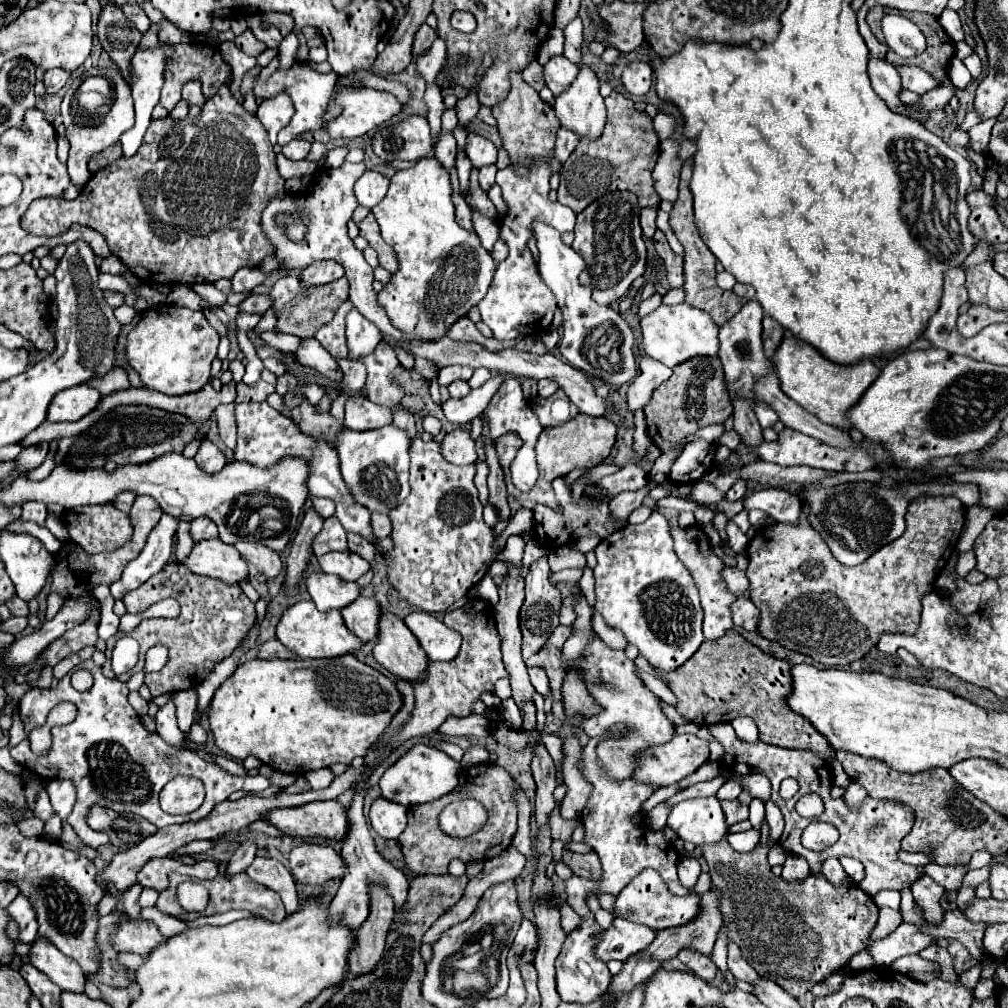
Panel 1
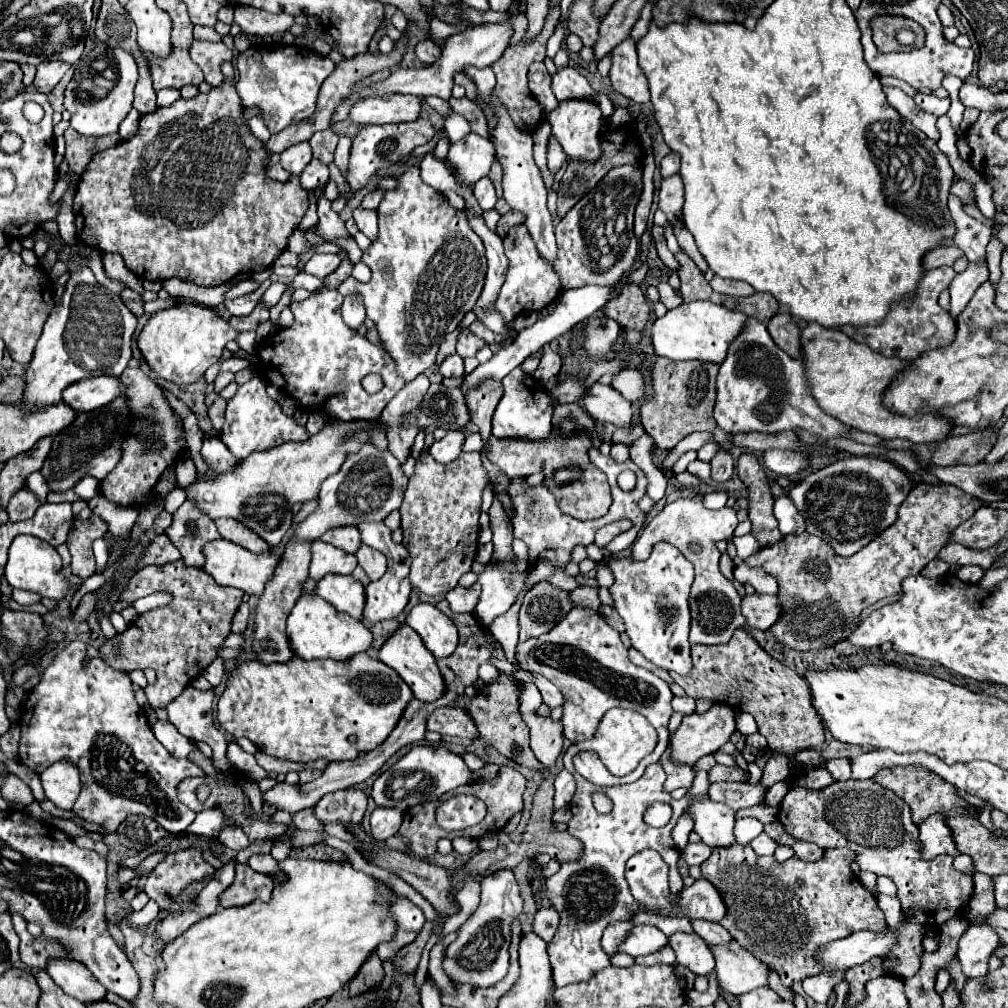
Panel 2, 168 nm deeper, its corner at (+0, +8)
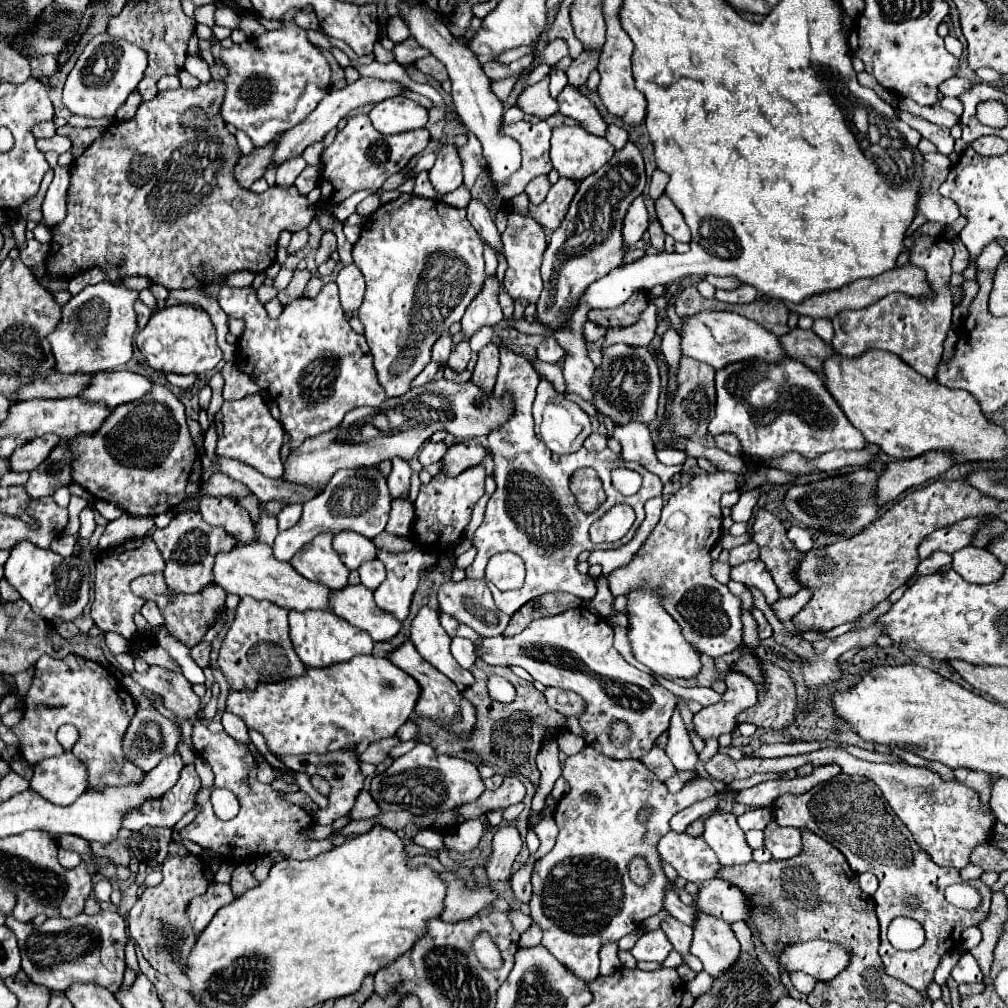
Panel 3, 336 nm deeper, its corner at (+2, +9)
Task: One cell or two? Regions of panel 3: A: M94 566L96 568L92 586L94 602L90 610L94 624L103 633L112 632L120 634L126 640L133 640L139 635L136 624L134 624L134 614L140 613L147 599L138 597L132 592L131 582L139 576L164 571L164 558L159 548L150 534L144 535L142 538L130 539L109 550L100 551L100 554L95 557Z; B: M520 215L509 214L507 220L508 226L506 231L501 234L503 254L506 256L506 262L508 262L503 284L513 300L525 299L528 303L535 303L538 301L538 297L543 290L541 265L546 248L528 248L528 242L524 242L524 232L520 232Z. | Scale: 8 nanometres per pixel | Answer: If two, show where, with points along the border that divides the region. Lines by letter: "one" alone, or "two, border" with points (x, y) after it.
A: one
B: one

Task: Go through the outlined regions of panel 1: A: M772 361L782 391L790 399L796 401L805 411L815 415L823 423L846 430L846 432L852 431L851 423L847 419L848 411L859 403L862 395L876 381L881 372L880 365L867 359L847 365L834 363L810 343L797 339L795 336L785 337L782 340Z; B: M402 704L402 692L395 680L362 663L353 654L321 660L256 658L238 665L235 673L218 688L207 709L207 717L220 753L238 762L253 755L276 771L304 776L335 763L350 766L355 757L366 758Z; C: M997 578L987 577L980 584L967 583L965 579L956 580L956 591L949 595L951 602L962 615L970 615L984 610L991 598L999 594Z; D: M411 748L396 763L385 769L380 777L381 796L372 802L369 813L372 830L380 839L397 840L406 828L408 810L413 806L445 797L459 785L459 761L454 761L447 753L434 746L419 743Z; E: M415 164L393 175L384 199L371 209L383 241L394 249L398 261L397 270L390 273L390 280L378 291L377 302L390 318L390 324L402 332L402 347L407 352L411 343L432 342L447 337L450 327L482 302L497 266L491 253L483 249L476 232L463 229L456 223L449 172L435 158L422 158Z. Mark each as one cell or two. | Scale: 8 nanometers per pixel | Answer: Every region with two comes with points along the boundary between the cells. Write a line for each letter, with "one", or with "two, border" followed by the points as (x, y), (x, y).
A: one
B: one
C: one
D: two, border (380, 796), (406, 806), (409, 809)
E: one

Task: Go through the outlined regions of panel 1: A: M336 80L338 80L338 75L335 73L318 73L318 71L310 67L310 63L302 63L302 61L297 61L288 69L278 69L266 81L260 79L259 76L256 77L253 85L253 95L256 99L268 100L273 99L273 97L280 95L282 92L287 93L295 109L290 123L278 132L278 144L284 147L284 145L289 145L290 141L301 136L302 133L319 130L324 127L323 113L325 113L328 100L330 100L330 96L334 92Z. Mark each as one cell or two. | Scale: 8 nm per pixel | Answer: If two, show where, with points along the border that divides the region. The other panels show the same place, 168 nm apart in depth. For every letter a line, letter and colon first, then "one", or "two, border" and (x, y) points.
A: one

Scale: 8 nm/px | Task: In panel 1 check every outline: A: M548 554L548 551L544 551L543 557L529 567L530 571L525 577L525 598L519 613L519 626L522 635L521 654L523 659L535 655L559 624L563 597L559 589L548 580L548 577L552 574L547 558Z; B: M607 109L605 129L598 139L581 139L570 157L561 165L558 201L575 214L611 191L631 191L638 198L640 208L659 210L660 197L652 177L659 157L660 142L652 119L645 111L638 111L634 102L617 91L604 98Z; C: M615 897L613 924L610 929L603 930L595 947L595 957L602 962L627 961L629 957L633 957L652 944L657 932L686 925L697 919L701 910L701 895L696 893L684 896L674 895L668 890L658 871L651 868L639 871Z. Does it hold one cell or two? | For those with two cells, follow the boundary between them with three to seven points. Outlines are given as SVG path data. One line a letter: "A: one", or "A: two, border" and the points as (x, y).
A: one
B: one
C: two, border (615, 917), (623, 917), (627, 920), (645, 924), (656, 932)

